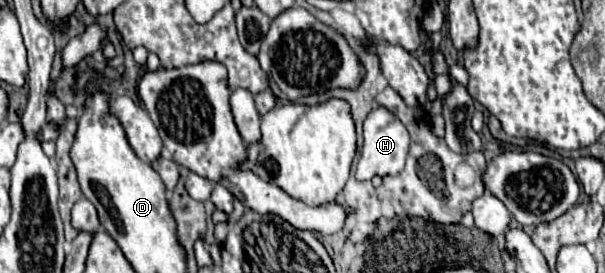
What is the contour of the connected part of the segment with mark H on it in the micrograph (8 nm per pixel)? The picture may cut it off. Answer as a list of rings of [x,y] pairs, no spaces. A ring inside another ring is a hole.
[[[383,106],[373,108],[363,124],[363,136],[365,136],[365,142],[361,148],[361,158],[359,158],[357,168],[355,168],[355,178],[359,182],[371,180],[373,176],[399,174],[403,170],[405,158],[409,152],[409,132],[401,124],[401,120],[395,118],[395,114],[391,114]]]

